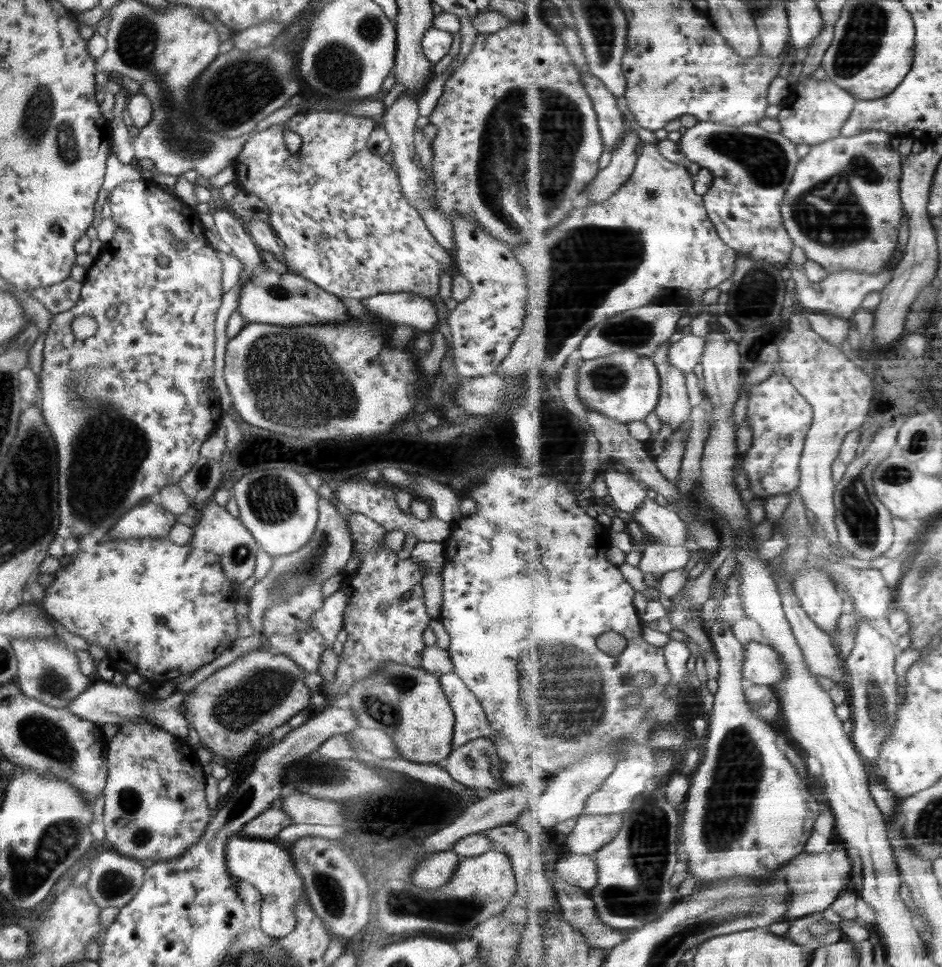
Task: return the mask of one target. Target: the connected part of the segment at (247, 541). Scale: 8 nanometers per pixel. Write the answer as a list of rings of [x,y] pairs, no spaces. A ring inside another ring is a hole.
[[[209,501],[200,510],[200,520],[193,528],[193,537],[190,545],[194,548],[202,548],[212,555],[218,556],[220,565],[230,583],[238,586],[248,580],[255,572],[255,559],[262,546],[254,540],[254,536],[240,522],[239,518],[232,516],[225,507],[218,503]]]

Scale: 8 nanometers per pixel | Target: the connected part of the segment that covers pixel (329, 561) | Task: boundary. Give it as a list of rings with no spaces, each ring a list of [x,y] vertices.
[[[318,497],[318,522],[312,538],[305,544],[285,556],[274,557],[268,574],[250,589],[248,622],[258,634],[262,631],[262,618],[266,609],[272,603],[287,600],[288,596],[295,594],[301,586],[309,582],[324,582],[334,575],[338,575],[346,567],[348,560],[353,556],[353,540],[348,528],[347,517],[341,516],[336,509],[335,500]]]

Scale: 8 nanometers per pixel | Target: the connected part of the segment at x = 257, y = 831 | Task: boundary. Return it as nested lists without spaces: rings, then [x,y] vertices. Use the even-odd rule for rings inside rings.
[[[270,807],[246,822],[240,834],[254,839],[271,840],[289,824],[292,824],[292,817],[286,811]]]

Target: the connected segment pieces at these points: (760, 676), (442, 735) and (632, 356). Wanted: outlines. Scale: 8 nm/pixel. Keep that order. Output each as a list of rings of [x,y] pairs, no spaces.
[[[752,641],[746,645],[746,661],[744,661],[744,678],[757,685],[780,684],[786,675],[786,664],[782,662],[782,654],[774,647]]]
[[[384,661],[382,667],[368,673],[366,677],[354,681],[347,691],[349,708],[358,718],[358,725],[364,728],[375,728],[386,732],[394,741],[398,756],[410,761],[430,764],[440,763],[452,751],[452,737],[455,714],[444,695],[439,677],[424,669],[392,661]]]
[[[630,351],[612,353],[585,361],[580,366],[578,376],[579,397],[583,403],[622,423],[644,420],[661,402],[662,376],[654,357],[642,357]]]

